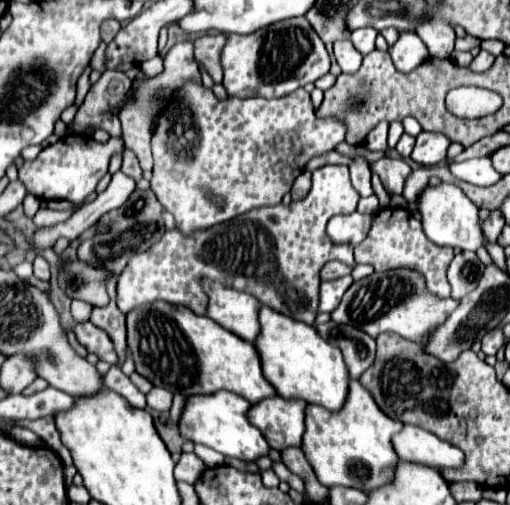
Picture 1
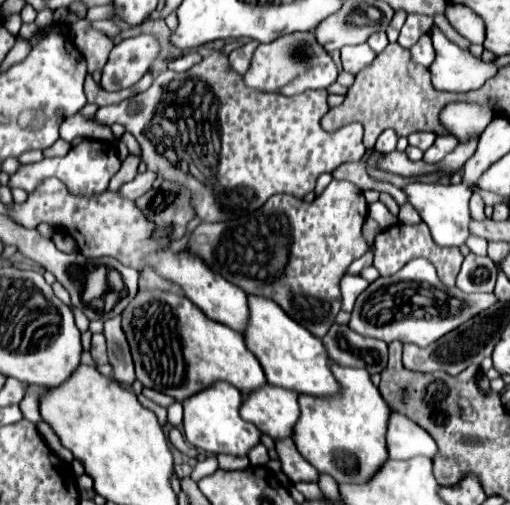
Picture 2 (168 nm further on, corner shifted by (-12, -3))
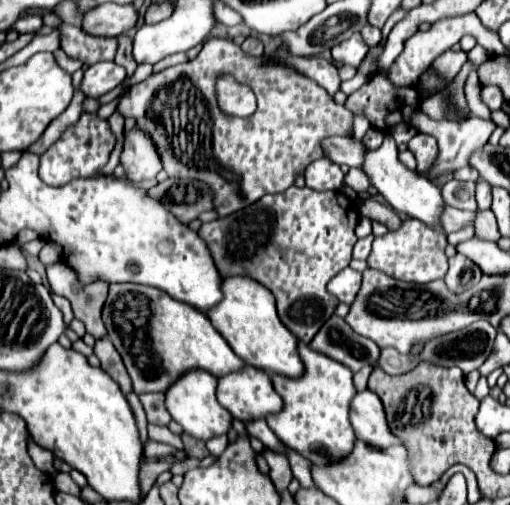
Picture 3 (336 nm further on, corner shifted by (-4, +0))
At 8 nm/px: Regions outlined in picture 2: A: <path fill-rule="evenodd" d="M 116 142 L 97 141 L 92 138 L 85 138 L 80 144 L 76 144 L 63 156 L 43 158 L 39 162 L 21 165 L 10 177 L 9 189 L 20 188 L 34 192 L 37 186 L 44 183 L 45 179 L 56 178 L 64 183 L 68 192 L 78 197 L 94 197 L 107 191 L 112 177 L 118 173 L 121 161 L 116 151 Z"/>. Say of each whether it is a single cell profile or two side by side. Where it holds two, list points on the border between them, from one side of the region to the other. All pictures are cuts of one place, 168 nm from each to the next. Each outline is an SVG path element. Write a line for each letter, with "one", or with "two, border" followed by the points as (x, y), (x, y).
A: one

